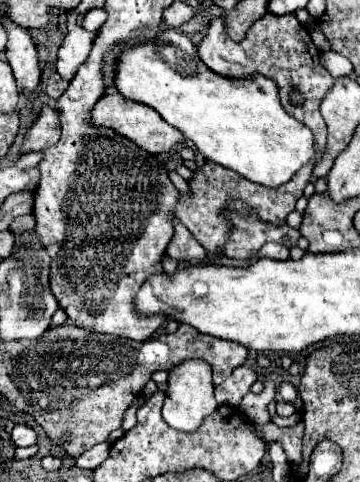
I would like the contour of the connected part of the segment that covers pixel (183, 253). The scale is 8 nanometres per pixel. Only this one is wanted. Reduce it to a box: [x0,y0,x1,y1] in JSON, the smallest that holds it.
[166,213,206,263]

